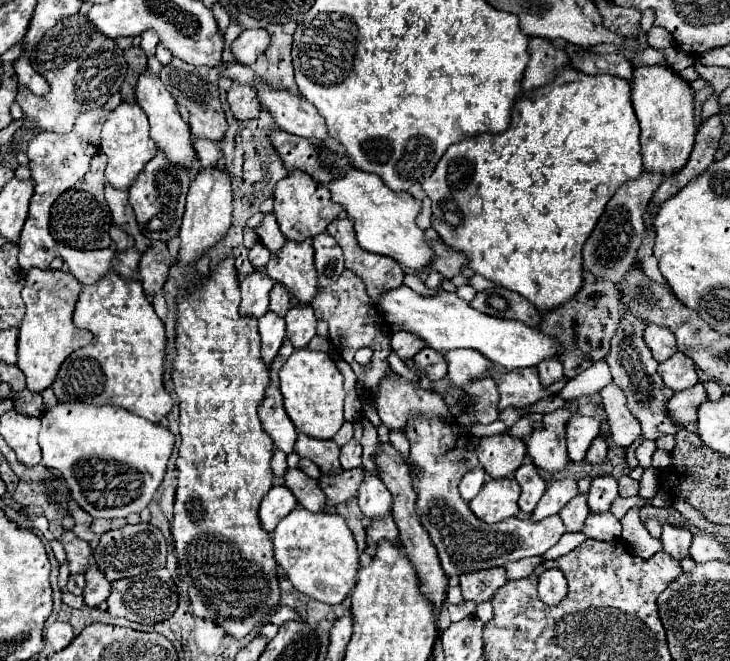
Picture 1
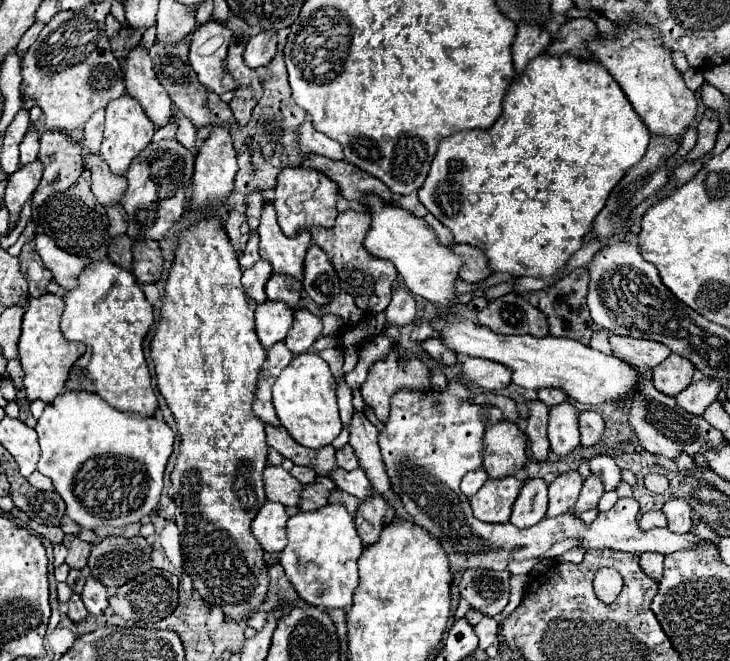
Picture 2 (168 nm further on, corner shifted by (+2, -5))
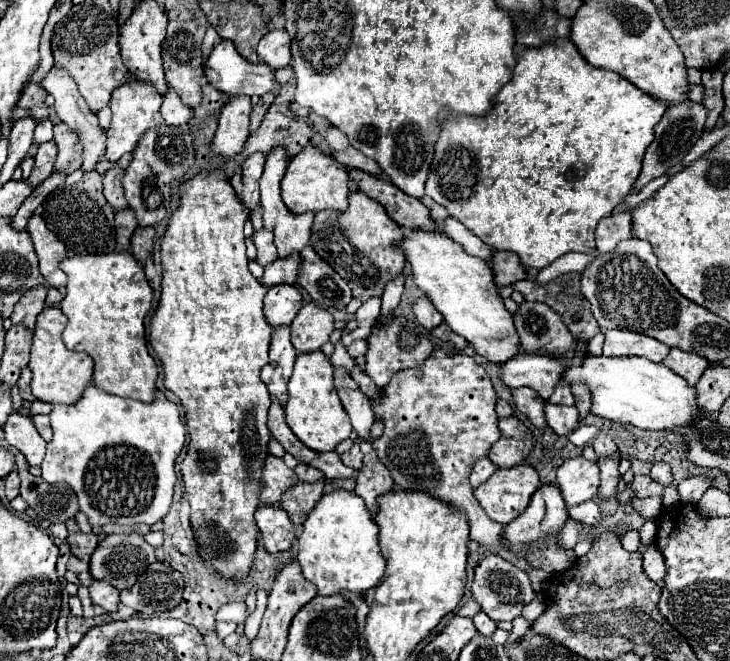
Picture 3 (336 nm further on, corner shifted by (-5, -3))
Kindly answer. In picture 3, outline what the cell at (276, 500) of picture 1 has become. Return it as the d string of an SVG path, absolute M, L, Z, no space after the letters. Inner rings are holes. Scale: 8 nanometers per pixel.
M260 506L254 514L254 520L260 530L260 538L264 542L264 548L270 554L290 550L290 546L296 540L296 534L294 534L294 526L292 526L284 508Z

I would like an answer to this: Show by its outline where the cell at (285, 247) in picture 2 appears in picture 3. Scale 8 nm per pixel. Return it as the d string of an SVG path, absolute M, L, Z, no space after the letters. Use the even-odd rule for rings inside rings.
M276 146L270 154L266 154L266 162L264 162L264 174L260 178L260 192L262 192L262 206L264 206L264 226L268 230L274 230L274 244L278 248L278 254L284 258L288 256L292 250L300 252L304 246L308 246L310 242L310 228L312 228L312 212L306 214L290 214L290 210L286 210L286 204L280 198L280 182L282 176L286 172L288 166L288 154L282 146Z

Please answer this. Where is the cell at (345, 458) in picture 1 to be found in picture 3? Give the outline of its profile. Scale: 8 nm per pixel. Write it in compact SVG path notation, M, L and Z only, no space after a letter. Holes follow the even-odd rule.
M354 442L354 446L352 446L348 452L342 454L342 462L344 462L346 466L354 468L354 470L360 470L360 466L362 466L362 450L360 450L358 442Z

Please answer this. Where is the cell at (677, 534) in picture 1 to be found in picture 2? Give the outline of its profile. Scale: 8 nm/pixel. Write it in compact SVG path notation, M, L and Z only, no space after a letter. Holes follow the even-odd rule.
M671 498L663 506L663 514L667 516L667 528L675 534L691 532L691 508L685 498Z

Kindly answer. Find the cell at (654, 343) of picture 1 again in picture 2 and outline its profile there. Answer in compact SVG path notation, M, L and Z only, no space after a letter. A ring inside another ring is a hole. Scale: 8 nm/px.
M611 336L609 342L613 348L613 356L627 360L627 364L635 368L655 368L671 354L671 350L665 344L643 338Z

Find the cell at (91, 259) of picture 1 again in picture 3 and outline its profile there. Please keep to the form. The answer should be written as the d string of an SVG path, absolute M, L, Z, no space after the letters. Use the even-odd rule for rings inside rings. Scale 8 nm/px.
M38 214L30 216L26 228L32 234L40 258L40 272L46 278L46 284L64 292L68 276L60 270L60 262L66 258L66 246L46 228L46 222Z

